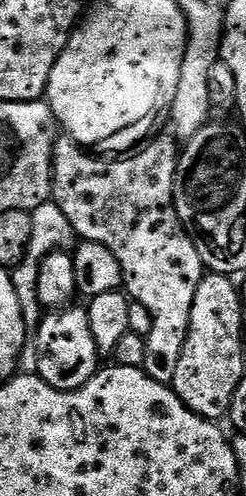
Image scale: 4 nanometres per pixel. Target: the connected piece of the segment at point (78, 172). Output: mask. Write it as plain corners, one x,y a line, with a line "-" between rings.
167,133
127,159
97,159
94,155
97,154
82,148
69,137
59,138
55,142
52,201
63,211
79,240
108,245
108,249
116,253
125,294
133,302
144,305
152,317
152,333
146,335
146,356
142,370
152,377
152,381
173,384
192,317
192,301
196,301
196,289
204,274
202,258
194,239
184,229
176,213
174,182
180,158
179,140

